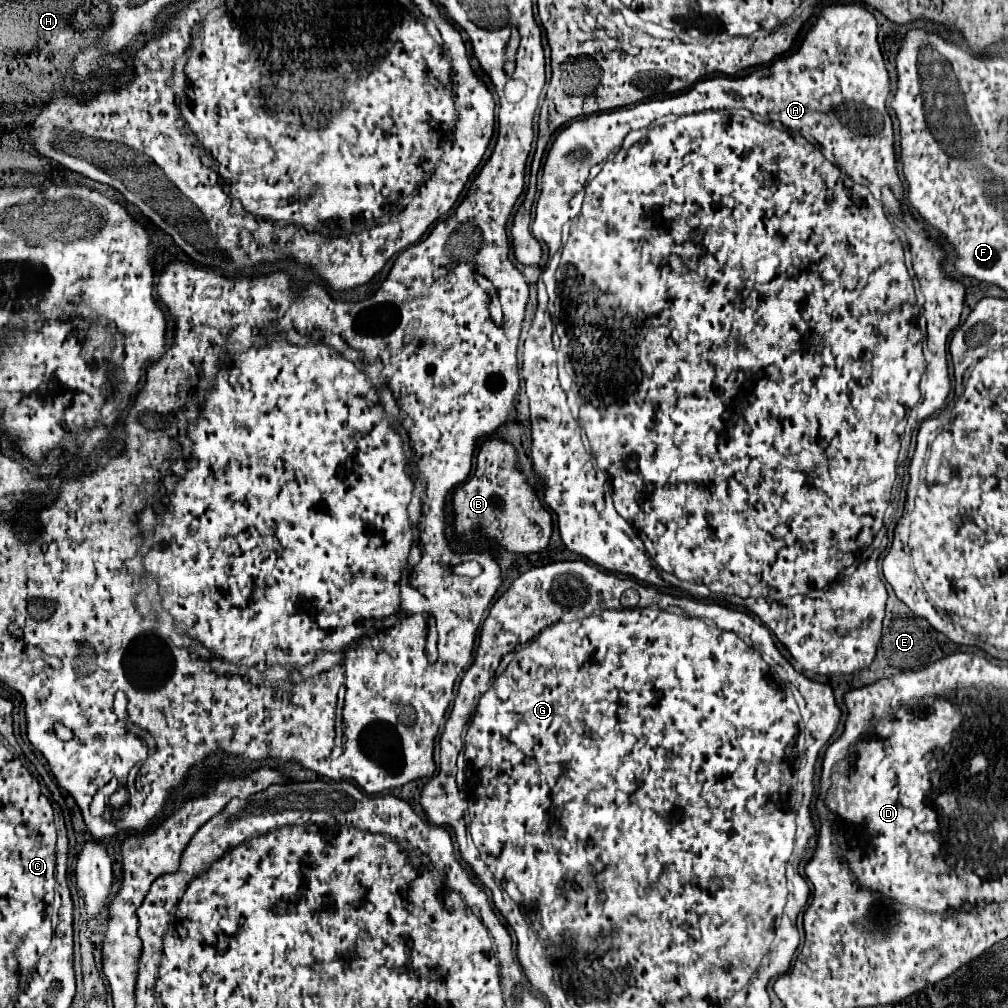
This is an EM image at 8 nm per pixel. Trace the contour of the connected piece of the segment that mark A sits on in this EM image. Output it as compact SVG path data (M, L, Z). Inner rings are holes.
M860 4L828 6L816 18L816 24L806 32L804 40L800 42L800 48L792 52L788 58L774 60L770 68L764 66L744 78L729 76L704 78L692 86L690 92L682 92L678 96L667 97L664 100L640 102L632 108L596 114L566 124L554 138L552 148L548 150L548 158L542 168L542 190L536 202L536 220L532 224L532 234L546 242L550 256L554 256L562 244L562 226L564 222L570 220L568 216L564 218L560 214L568 206L572 196L586 186L590 166L600 164L610 154L618 152L624 136L630 130L650 128L654 122L646 138L642 138L628 150L620 150L614 158L606 160L602 172L586 186L582 210L572 220L570 236L562 250L562 262L556 270L558 306L552 312L556 322L553 322L546 310L548 304L546 288L538 288L538 310L532 320L528 338L524 342L524 364L522 364L526 394L530 398L534 472L542 478L544 502L558 514L558 530L568 550L584 556L608 572L632 576L652 586L666 584L656 568L656 564L660 564L662 570L672 572L680 580L704 584L710 592L734 594L740 598L758 598L752 604L752 612L762 620L764 626L768 626L776 634L776 638L786 646L790 656L804 670L816 674L852 674L862 668L868 668L876 656L888 598L876 562L887 546L887 538L882 540L881 546L866 562L858 564L852 576L844 576L842 580L836 578L844 568L854 564L854 560L872 544L874 536L882 528L884 512L892 494L892 484L896 480L902 434L904 441L909 441L921 422L931 417L945 404L946 396L950 392L946 342L950 332L960 322L966 296L964 284L952 280L946 272L942 272L944 250L936 240L930 238L928 230L924 230L924 234L920 234L916 240L908 240L916 270L915 279L918 278L914 280L913 277L914 286L912 286L912 278L904 264L904 246L882 208L884 195L904 195L905 188L896 170L894 128L890 112L886 110L890 78L876 36L878 36L876 20L864 6ZM736 96L742 96L742 100L738 102ZM728 108L746 108L750 110L750 116L734 118L728 114L706 114L706 112L726 112ZM671 114L676 116L674 120L658 122L656 126L656 120ZM840 148L842 149L840 156L838 152L836 156L836 150ZM916 297L922 309L924 306L924 316L928 324L926 350L932 352L932 360L928 362L928 366L924 364L922 354L922 332L918 328L920 312L916 306ZM555 324L556 334L560 336L560 348L562 352L566 352L568 366L576 374L576 380L571 376L558 376L556 350L552 341ZM924 368L926 376L922 378ZM828 584L830 586L826 588L826 592L822 590L818 597L799 595L810 594L812 590L823 589Z

